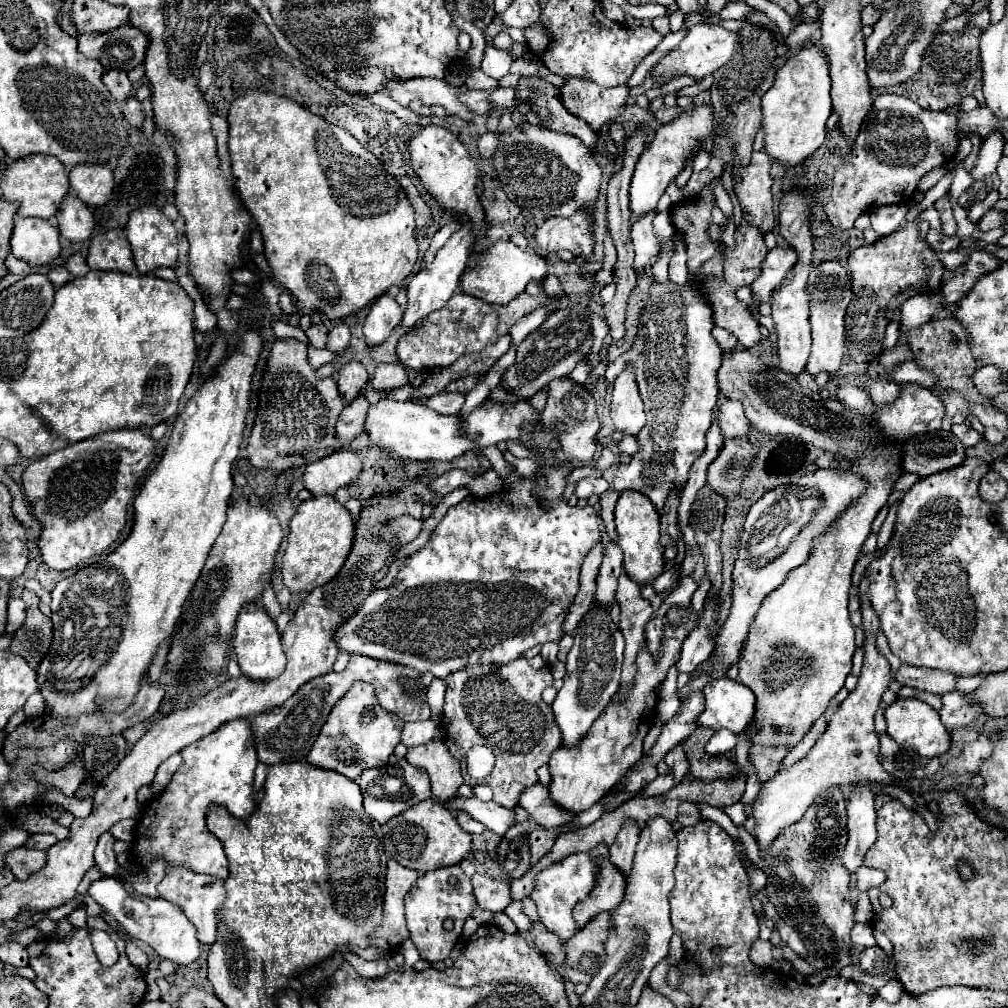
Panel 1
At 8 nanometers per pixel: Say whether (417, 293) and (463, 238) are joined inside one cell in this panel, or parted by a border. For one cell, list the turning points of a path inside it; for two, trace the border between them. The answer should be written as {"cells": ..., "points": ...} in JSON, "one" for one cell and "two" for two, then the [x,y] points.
{"cells":"one","points":[[416,291]]}

